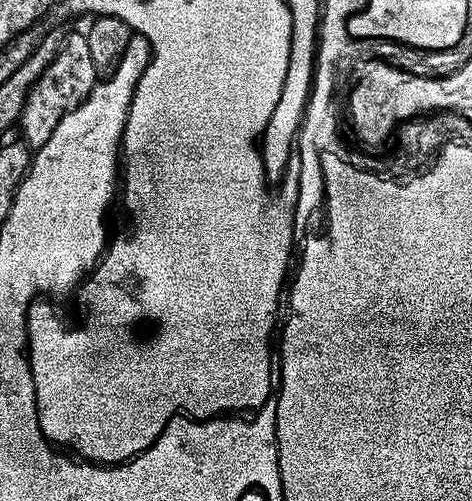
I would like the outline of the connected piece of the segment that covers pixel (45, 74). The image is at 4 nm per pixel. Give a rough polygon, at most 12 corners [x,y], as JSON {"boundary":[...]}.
{"boundary":[[87,33],[33,84],[18,130],[39,148],[96,87]]}

